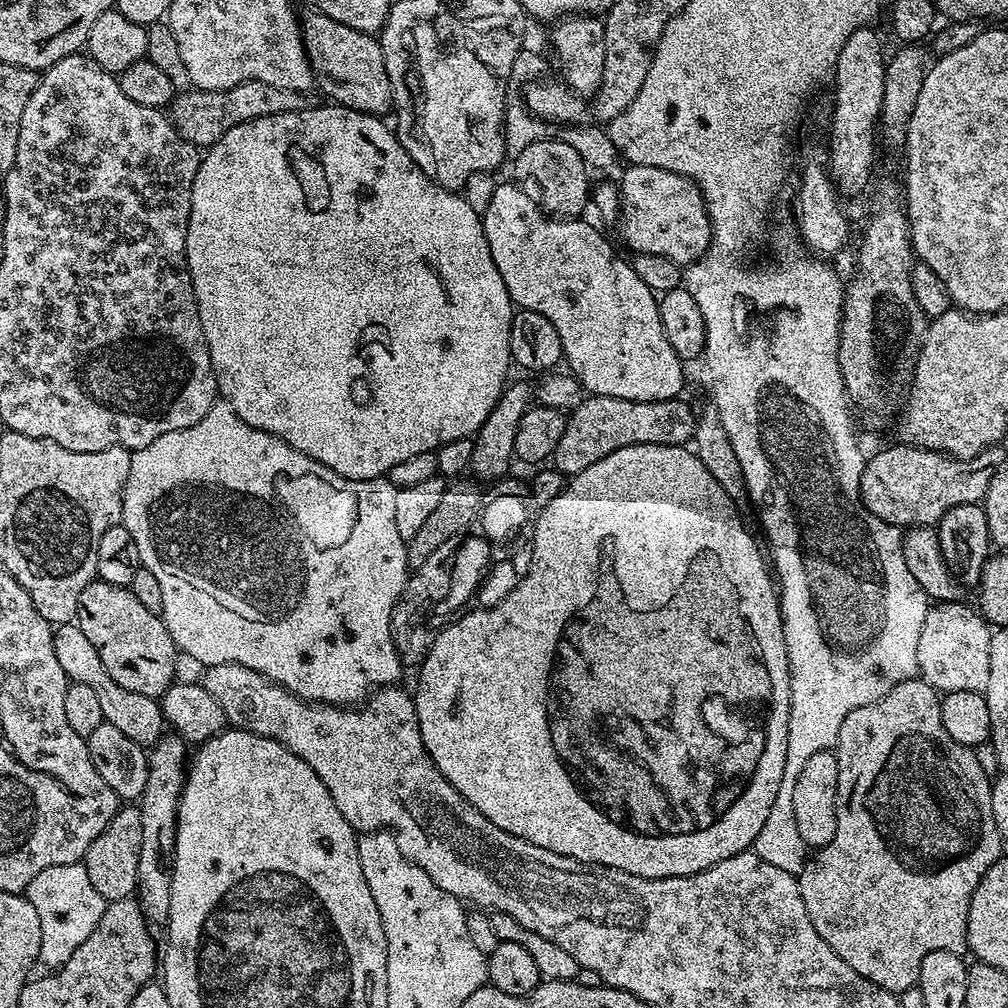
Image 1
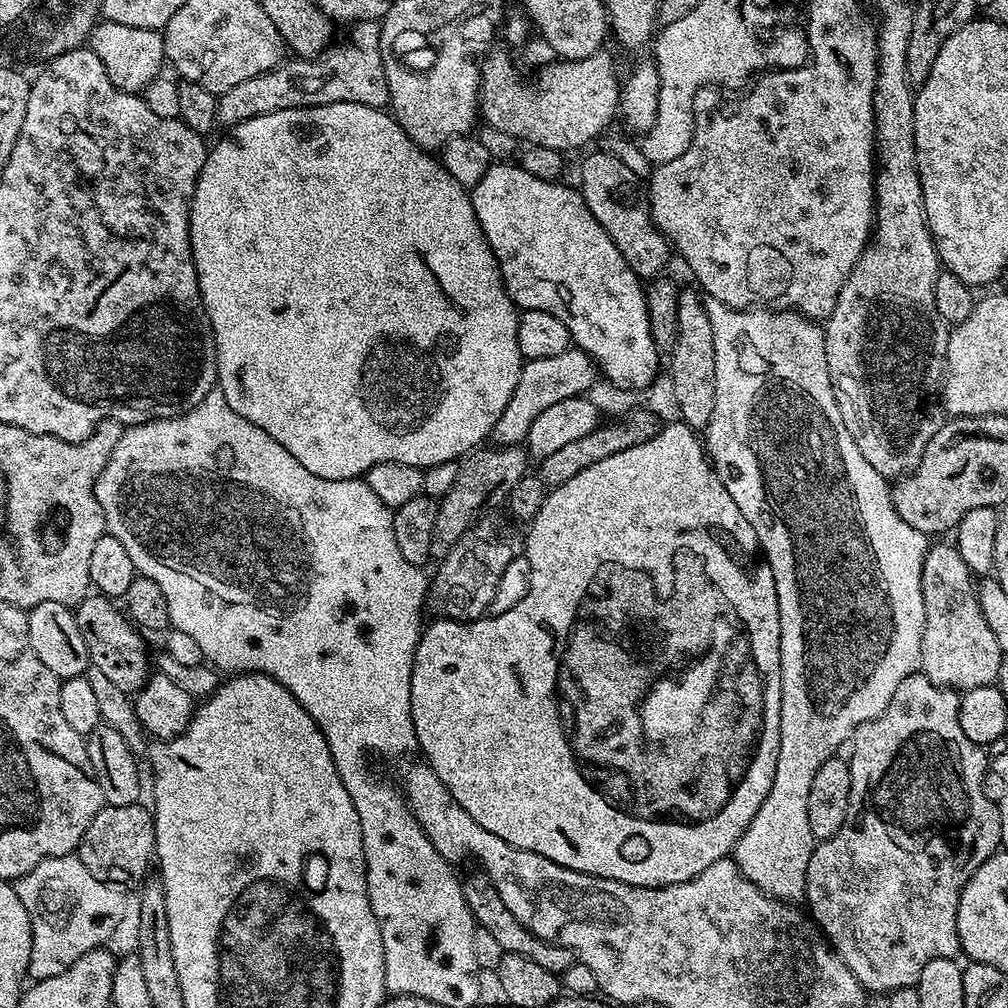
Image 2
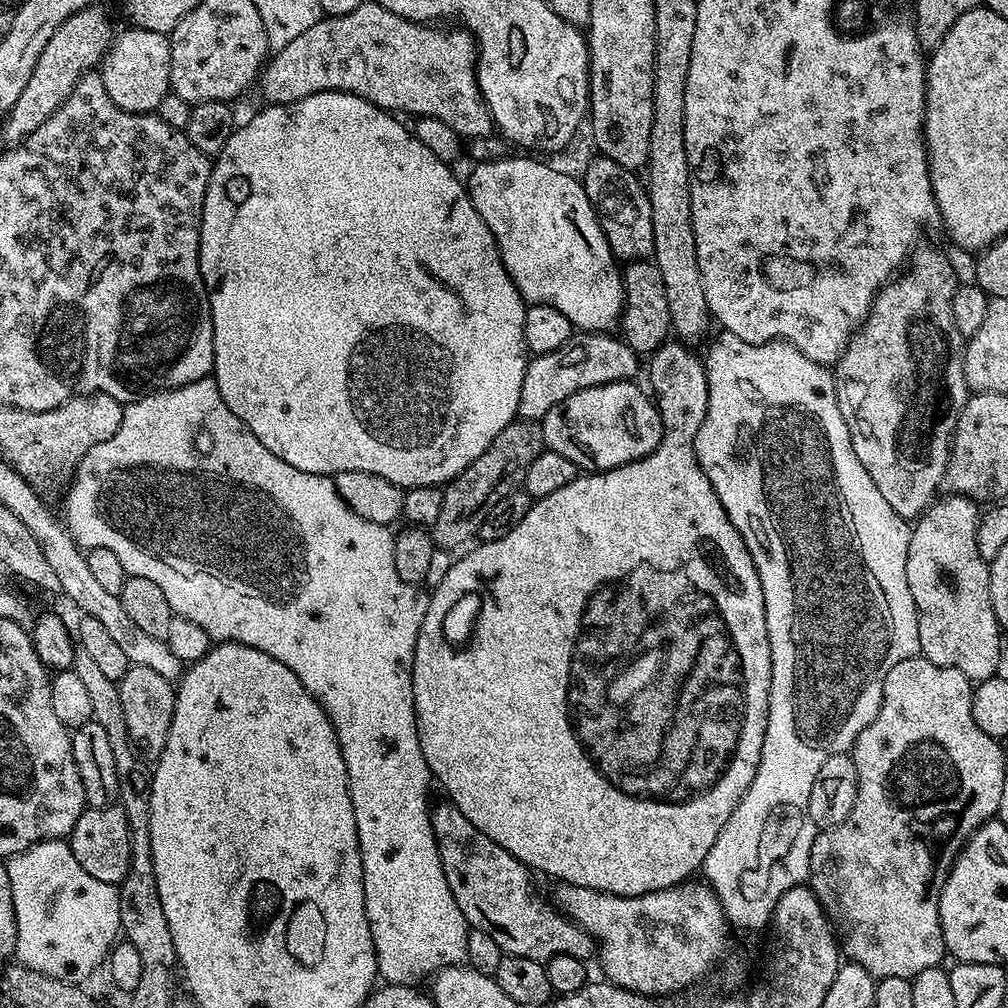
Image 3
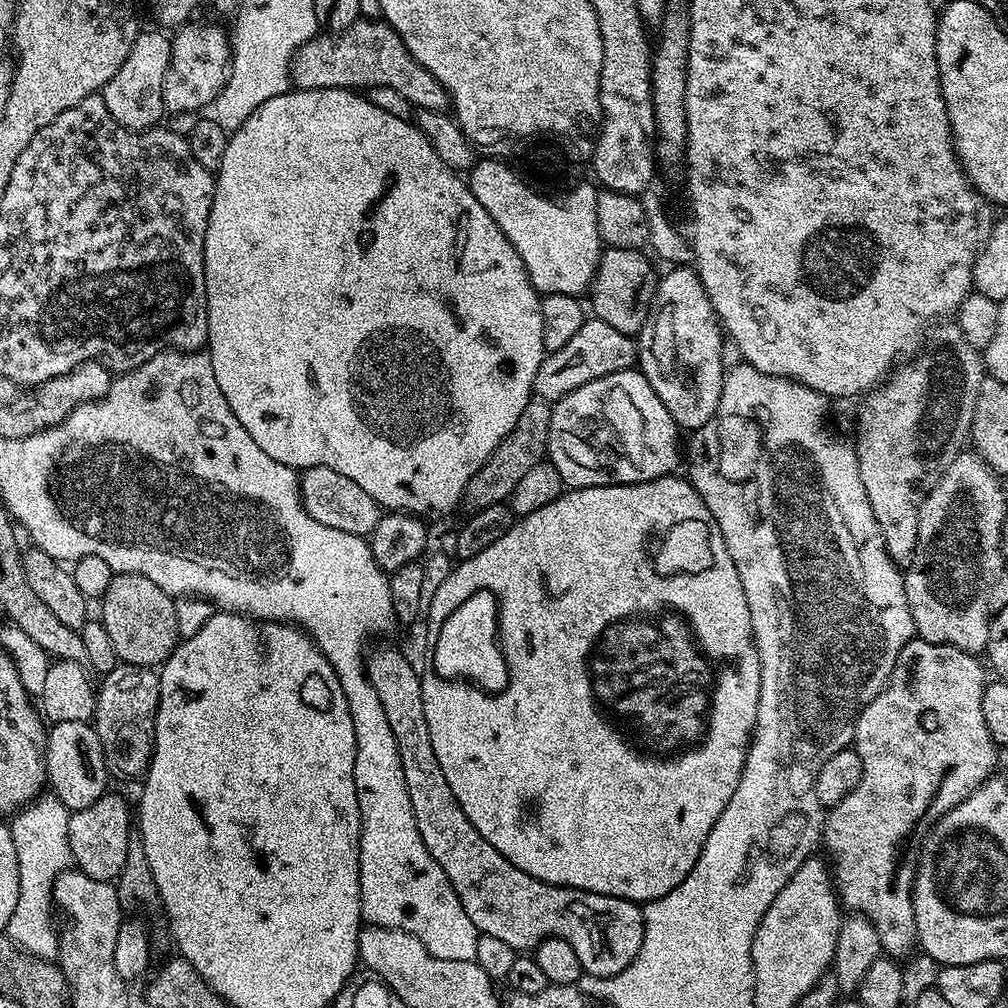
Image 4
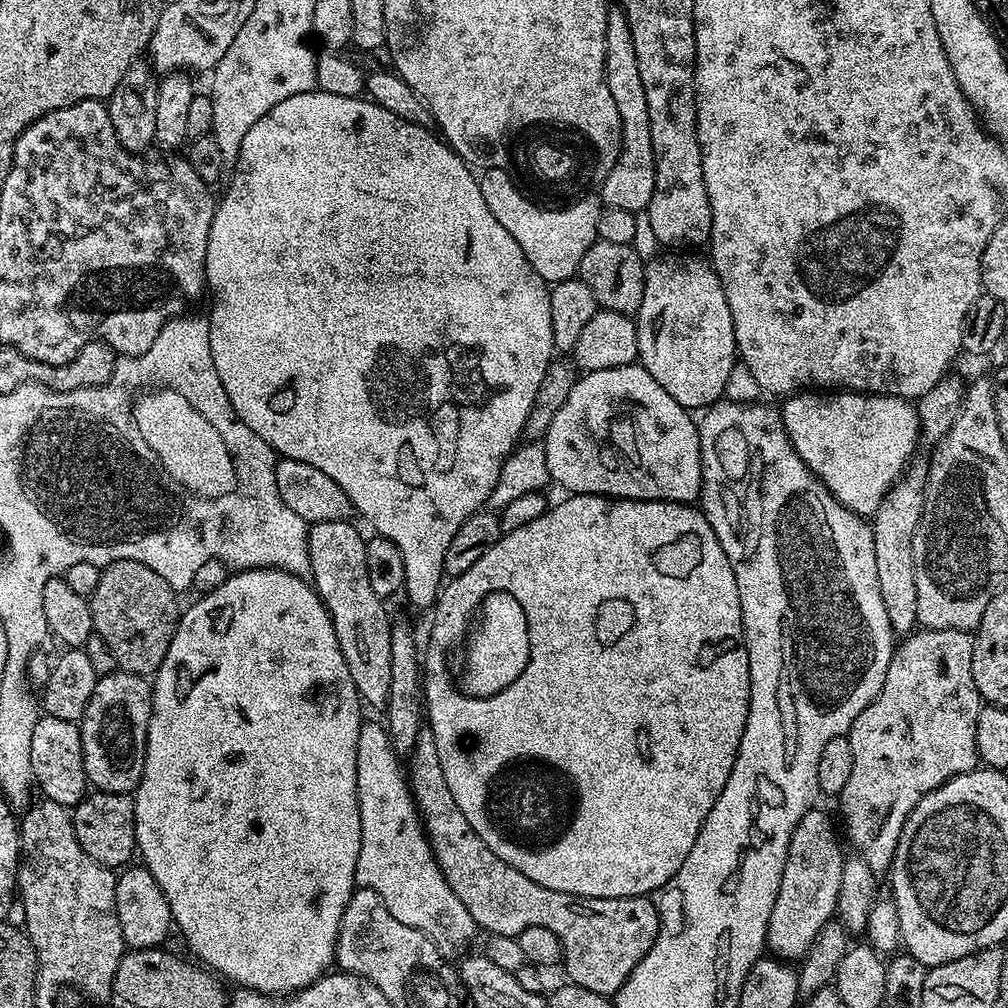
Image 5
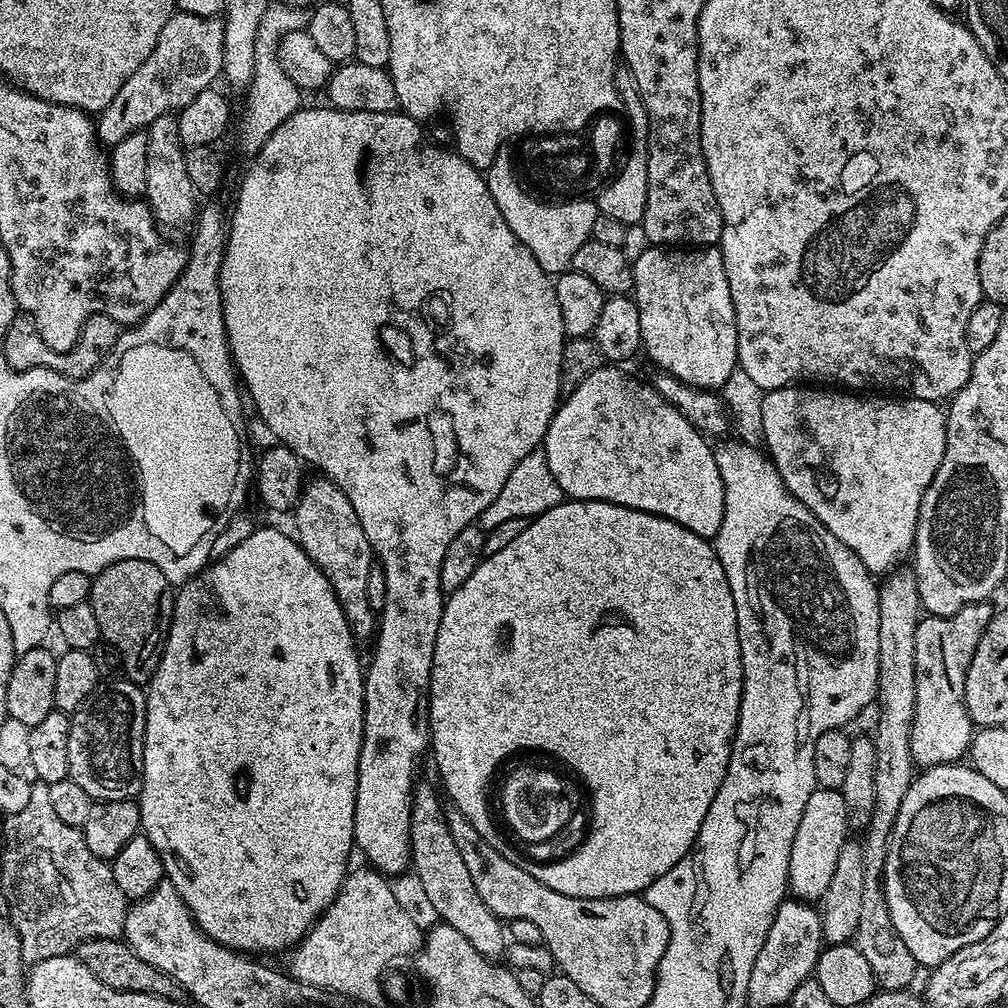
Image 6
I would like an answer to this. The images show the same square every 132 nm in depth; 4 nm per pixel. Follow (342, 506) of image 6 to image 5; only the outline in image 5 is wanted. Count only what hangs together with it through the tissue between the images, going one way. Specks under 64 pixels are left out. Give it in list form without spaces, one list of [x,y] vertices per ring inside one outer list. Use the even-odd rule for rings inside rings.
[[[331,520],[311,525],[308,530],[308,567],[311,583],[332,619],[338,646],[342,646],[342,658],[346,658],[346,666],[350,669],[350,678],[354,678],[358,694],[365,705],[373,704],[374,707],[383,709],[390,694],[390,634],[394,620],[393,617],[388,617],[388,612],[384,609],[387,608],[385,601],[380,600],[370,586],[370,574],[366,574],[365,537],[360,537],[359,530],[348,520]]]

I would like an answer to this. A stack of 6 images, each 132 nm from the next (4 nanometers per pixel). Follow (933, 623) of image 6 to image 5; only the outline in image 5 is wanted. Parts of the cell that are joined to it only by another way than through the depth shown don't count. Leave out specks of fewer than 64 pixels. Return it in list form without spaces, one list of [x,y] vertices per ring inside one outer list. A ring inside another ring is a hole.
[[[926,628],[913,631],[901,640],[904,641],[895,645],[890,658],[882,690],[858,718],[851,720],[847,737],[854,750],[854,766],[838,797],[848,840],[874,874],[891,869],[904,823],[914,806],[950,778],[966,774],[978,764],[976,727],[982,701],[974,686],[972,669],[975,635],[962,630]]]

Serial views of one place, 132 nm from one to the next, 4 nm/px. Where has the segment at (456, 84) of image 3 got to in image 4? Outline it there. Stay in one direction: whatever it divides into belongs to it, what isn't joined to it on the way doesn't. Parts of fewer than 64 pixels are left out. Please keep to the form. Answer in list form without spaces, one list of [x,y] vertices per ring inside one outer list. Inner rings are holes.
[[[361,18],[354,26],[341,32],[317,34],[296,49],[292,56],[290,80],[297,89],[301,88],[347,88],[349,90],[367,90],[374,86],[388,86],[390,90],[398,90],[402,98],[406,98],[415,109],[426,108],[435,112],[444,112],[449,107],[448,91],[416,61],[406,50],[402,38],[395,30],[380,18]]]

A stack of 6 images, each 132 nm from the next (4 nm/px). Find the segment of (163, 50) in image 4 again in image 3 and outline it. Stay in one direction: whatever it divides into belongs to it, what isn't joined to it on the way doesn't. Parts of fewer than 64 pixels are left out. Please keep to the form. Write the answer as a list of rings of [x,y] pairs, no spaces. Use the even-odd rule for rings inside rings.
[[[129,27],[129,32],[124,32],[115,37],[112,45],[108,47],[98,71],[102,82],[106,86],[106,94],[110,94],[110,102],[127,112],[142,112],[145,114],[155,113],[156,108],[166,98],[172,83],[172,63],[170,62],[171,39],[165,33],[154,30]]]

